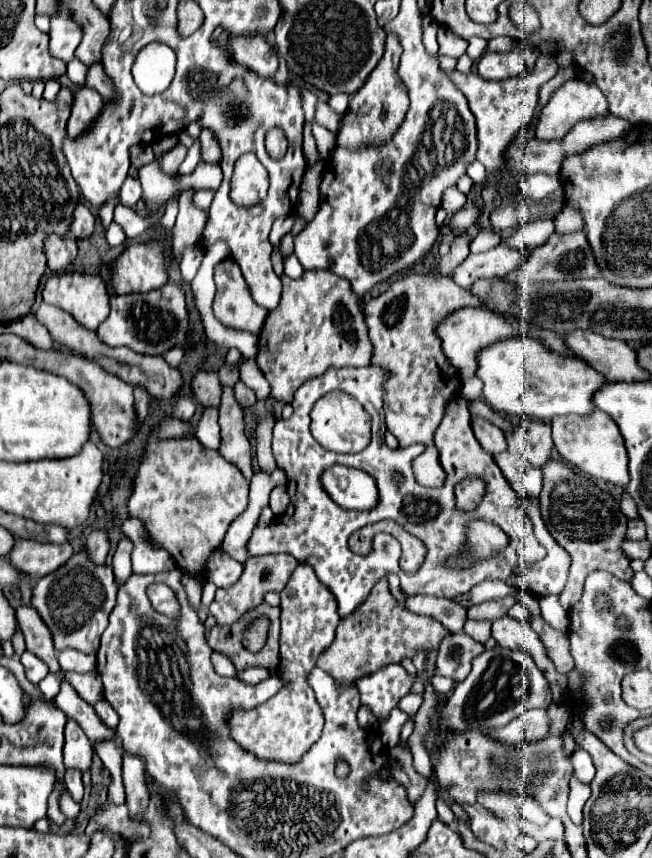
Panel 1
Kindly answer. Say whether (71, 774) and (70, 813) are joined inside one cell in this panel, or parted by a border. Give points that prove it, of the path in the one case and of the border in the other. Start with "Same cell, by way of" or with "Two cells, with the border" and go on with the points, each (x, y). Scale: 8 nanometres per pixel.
Two cells, with the border (64, 787), (68, 789), (70, 795), (72, 796), (72, 799), (74, 799), (74, 801), (77, 801), (80, 804)

